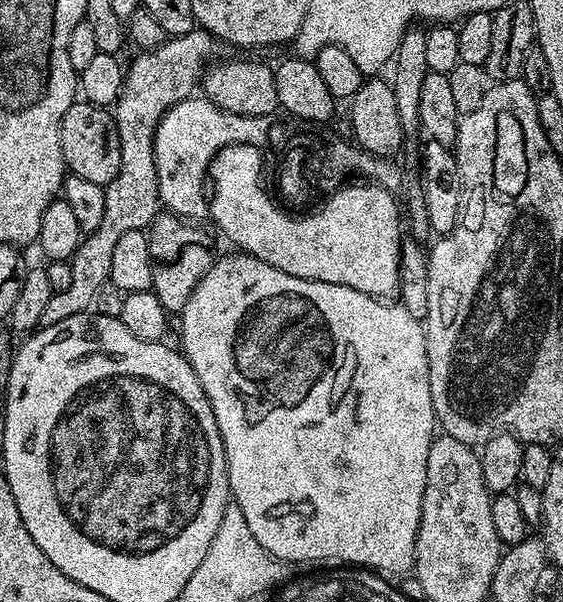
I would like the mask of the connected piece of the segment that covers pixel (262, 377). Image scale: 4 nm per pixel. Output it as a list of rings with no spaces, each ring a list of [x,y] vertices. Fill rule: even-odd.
[[[232,253],[226,258],[218,257],[190,293],[186,306],[179,313],[179,346],[195,376],[199,376],[199,384],[203,384],[207,400],[211,400],[225,449],[229,493],[232,501],[243,511],[247,528],[251,528],[251,536],[263,544],[272,558],[286,564],[329,562],[334,558],[337,562],[350,562],[349,566],[353,568],[368,568],[386,575],[412,571],[415,566],[413,553],[423,508],[423,492],[427,484],[427,452],[435,437],[435,415],[431,404],[422,319],[418,315],[416,318],[411,311],[401,306],[392,306],[392,301],[373,298],[350,286],[287,276],[287,272],[279,272],[279,268],[263,264],[263,260],[253,254]]]

